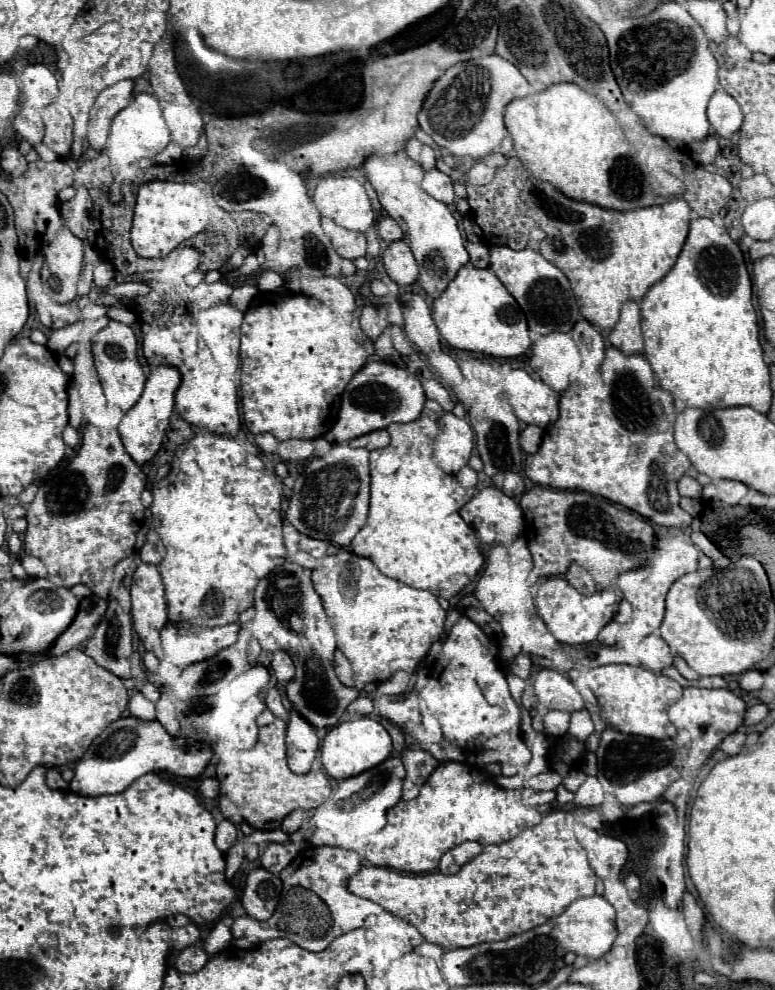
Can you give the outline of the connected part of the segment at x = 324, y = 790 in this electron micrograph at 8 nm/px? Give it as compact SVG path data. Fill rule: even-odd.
M275 718L271 724L259 728L255 746L235 752L233 762L217 762L215 772L221 792L239 806L241 816L255 828L277 826L291 810L315 810L331 796L329 776L321 768L313 768L309 774L303 776L297 776L287 768L285 722L281 718Z

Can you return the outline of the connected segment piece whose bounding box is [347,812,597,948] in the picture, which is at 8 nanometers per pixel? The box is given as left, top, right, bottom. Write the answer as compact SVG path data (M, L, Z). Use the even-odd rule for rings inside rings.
M571 812L547 814L541 824L523 830L513 840L503 844L487 844L477 858L473 858L453 876L445 876L441 872L403 876L391 868L363 864L363 868L359 868L359 872L351 876L351 880L347 880L347 890L355 896L381 904L385 910L401 918L407 918L413 926L419 928L425 940L441 944L445 948L473 946L483 940L503 940L547 922L549 918L563 912L575 898L593 894L597 878L587 862L587 852L573 836L573 826L575 816Z

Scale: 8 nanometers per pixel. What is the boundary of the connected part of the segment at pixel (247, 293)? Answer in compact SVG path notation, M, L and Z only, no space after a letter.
M239 286L239 288L235 288L233 290L233 294L231 294L231 300L233 300L233 304L239 308L239 310L247 310L247 304L249 304L249 300L251 300L251 296L257 292L257 288L255 286Z

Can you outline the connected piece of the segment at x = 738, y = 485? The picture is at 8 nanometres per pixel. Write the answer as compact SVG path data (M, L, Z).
M717 480L715 484L719 488L719 498L725 504L739 504L749 494L749 486L739 480Z

